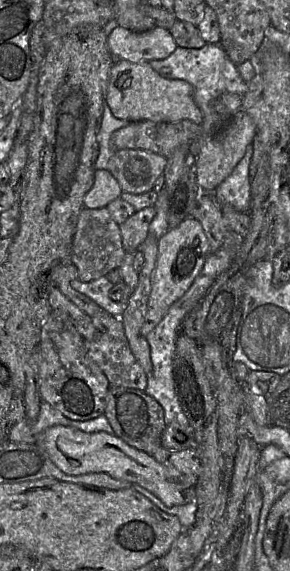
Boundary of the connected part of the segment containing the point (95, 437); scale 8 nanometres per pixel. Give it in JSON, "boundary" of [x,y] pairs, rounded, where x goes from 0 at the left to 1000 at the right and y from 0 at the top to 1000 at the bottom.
{"boundary":[[[190,744],[124,764],[121,778],[141,783],[176,807],[231,832],[366,828],[393,839],[476,848],[579,888],[672,876],[679,835],[652,835],[552,813],[521,797],[466,786],[397,760],[286,757],[266,750]]]}

